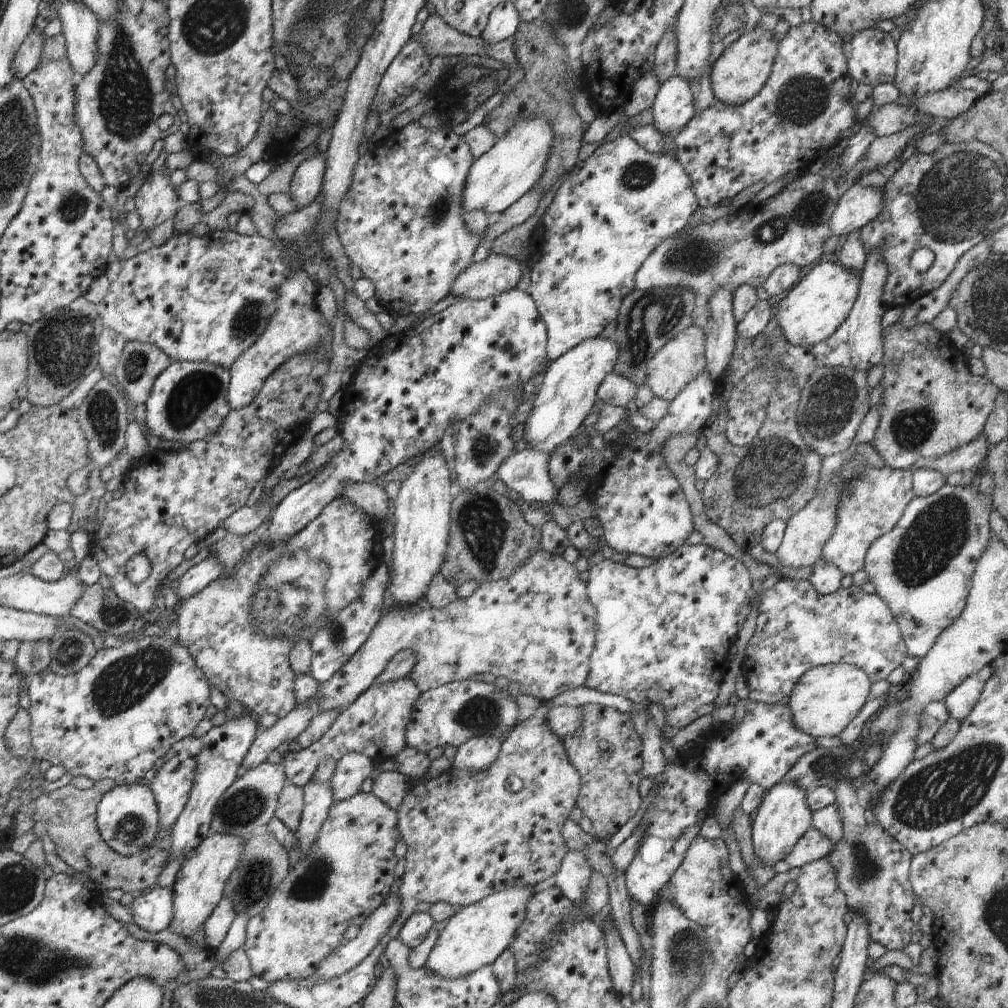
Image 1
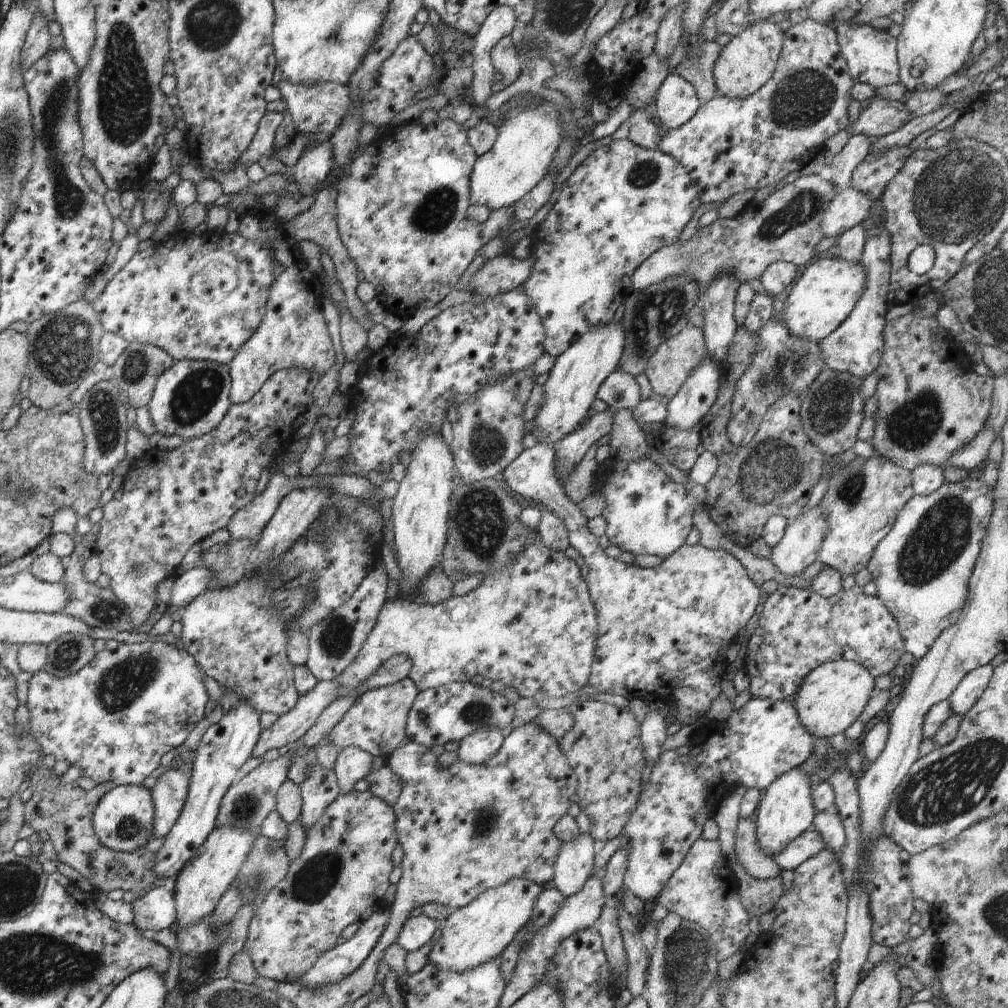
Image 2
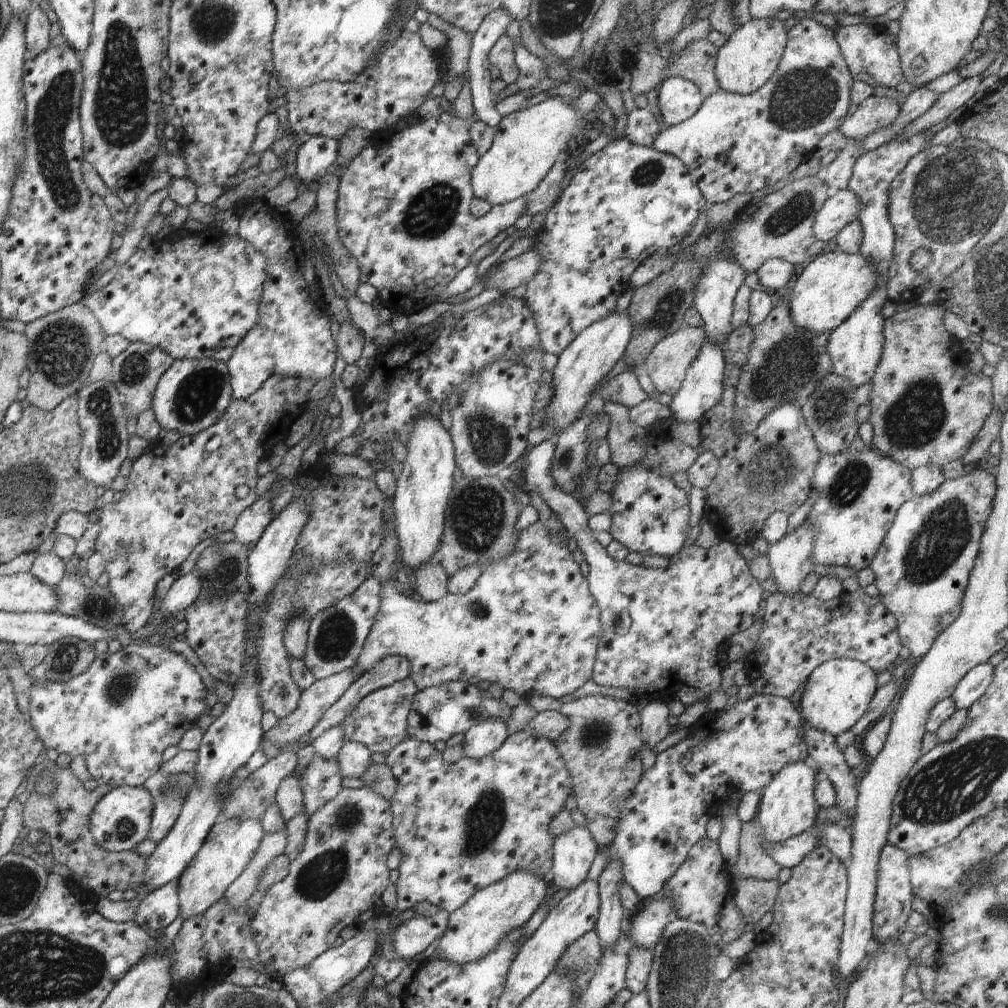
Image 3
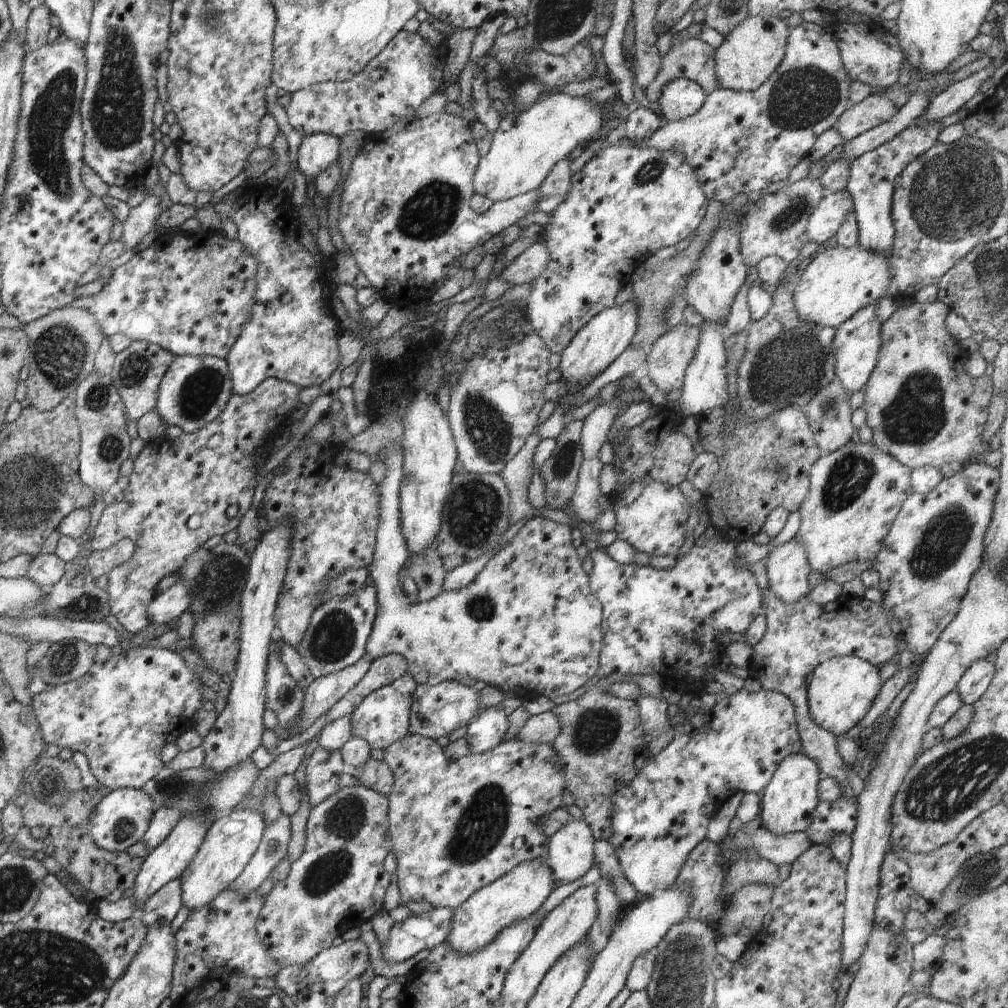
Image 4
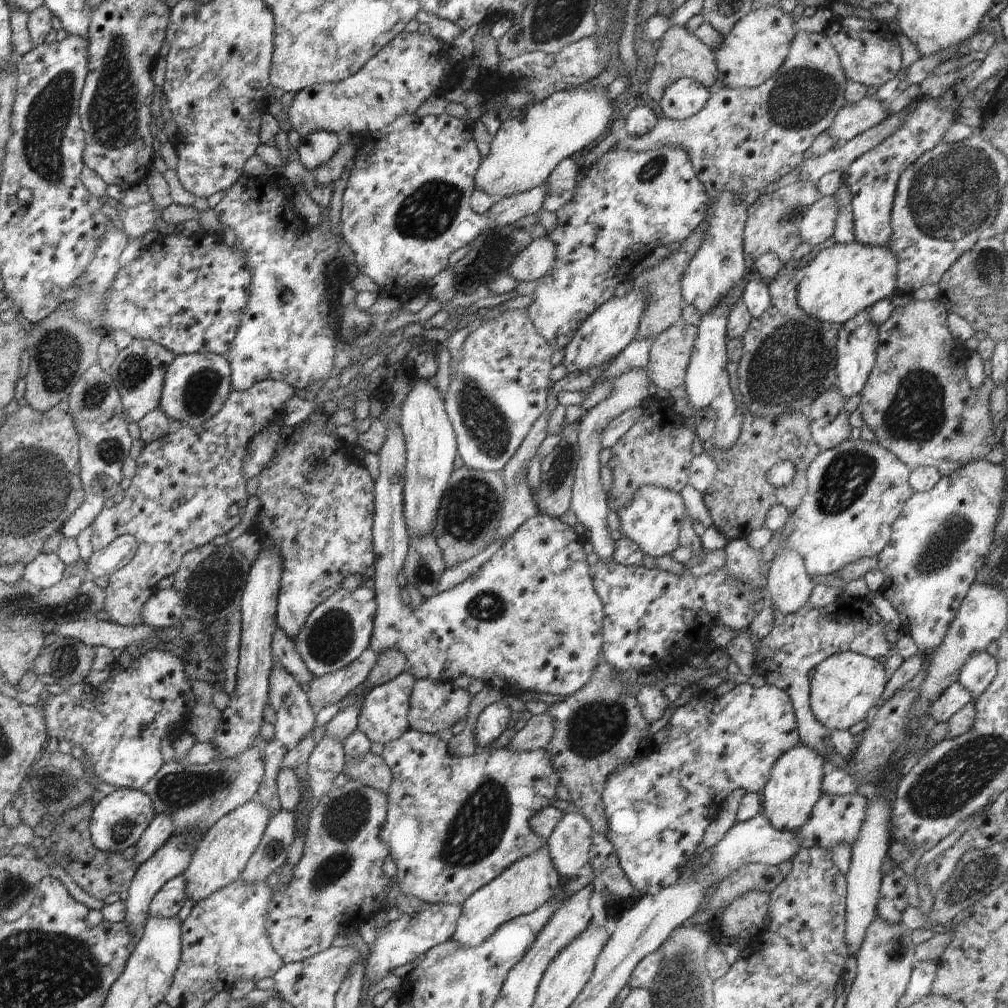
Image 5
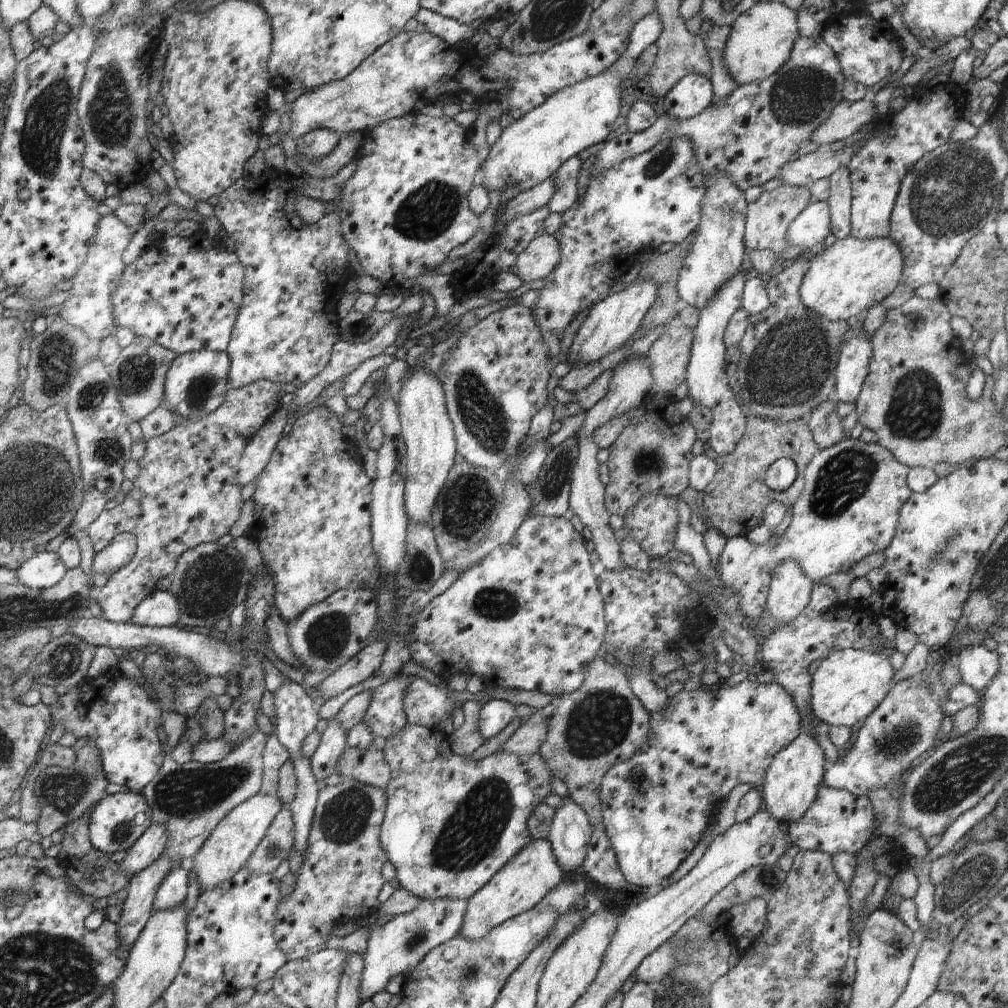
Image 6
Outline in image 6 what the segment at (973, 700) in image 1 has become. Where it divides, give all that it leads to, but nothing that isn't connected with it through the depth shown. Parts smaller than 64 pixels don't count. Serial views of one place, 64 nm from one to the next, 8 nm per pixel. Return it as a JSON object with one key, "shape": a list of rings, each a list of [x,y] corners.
{"shape":[[[983,645],[962,650],[956,655],[955,663],[962,676],[962,683],[972,686],[978,692],[986,688],[986,685],[996,676],[999,668],[996,651],[987,649]]]}

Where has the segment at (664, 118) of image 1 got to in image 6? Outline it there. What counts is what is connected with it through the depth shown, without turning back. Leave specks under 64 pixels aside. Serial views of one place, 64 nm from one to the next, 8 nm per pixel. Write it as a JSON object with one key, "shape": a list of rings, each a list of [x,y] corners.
{"shape":[[[689,74],[681,78],[662,98],[662,113],[674,119],[687,119],[706,110],[714,100],[711,80]]]}

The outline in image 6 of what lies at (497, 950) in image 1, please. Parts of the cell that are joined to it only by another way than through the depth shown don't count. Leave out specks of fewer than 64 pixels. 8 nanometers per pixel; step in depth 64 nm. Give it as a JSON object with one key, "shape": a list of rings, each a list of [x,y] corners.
{"shape":[[[532,839],[526,848],[522,848],[502,870],[494,874],[490,882],[467,900],[468,906],[458,936],[464,940],[482,940],[504,921],[532,910],[538,902],[544,900],[544,896],[548,896],[562,883],[562,878],[564,872],[556,862],[548,839]]]}

